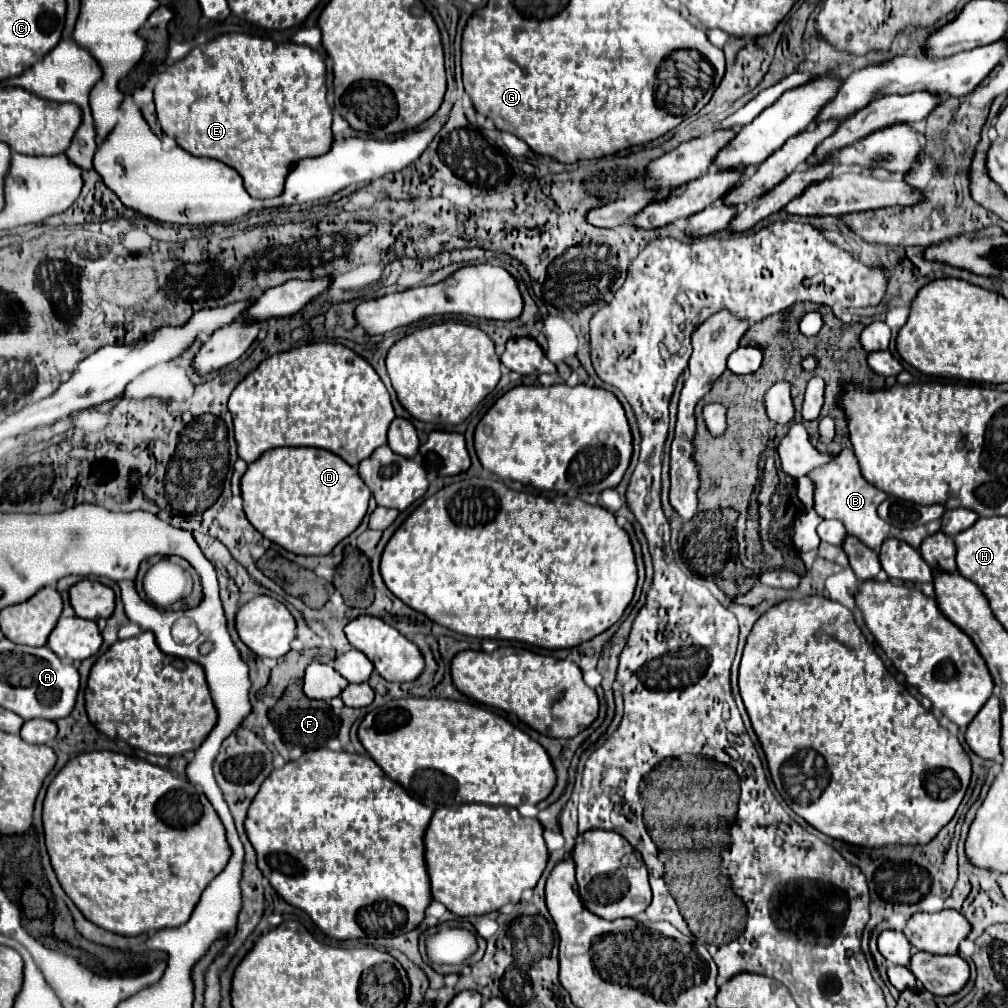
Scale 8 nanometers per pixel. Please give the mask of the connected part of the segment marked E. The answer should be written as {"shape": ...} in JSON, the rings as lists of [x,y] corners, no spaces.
{"shape":[[[222,34],[218,38],[214,38],[208,44],[202,46],[191,47],[190,42],[173,42],[172,36],[169,36],[168,52],[166,61],[168,67],[166,72],[162,72],[158,76],[156,88],[154,88],[154,104],[156,104],[156,114],[162,126],[162,132],[170,138],[174,138],[178,142],[180,148],[184,148],[186,152],[194,154],[194,156],[208,156],[208,158],[216,158],[224,164],[228,164],[230,168],[234,168],[242,180],[244,180],[244,188],[252,198],[276,198],[284,192],[284,182],[286,176],[290,174],[292,166],[298,164],[304,158],[318,158],[324,156],[330,148],[332,148],[332,110],[326,102],[326,66],[324,66],[324,58],[320,56],[320,52],[316,52],[310,46],[302,46],[302,44],[294,44],[294,42],[284,42],[284,44],[276,44],[269,38],[251,34]]]}

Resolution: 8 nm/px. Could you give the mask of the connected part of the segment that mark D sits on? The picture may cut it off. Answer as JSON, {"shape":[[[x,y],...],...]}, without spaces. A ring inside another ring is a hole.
{"shape":[[[274,448],[264,452],[256,462],[248,464],[246,474],[242,476],[242,498],[250,524],[260,530],[264,538],[294,554],[324,556],[360,526],[368,512],[370,490],[360,474],[332,452],[320,448]]]}

